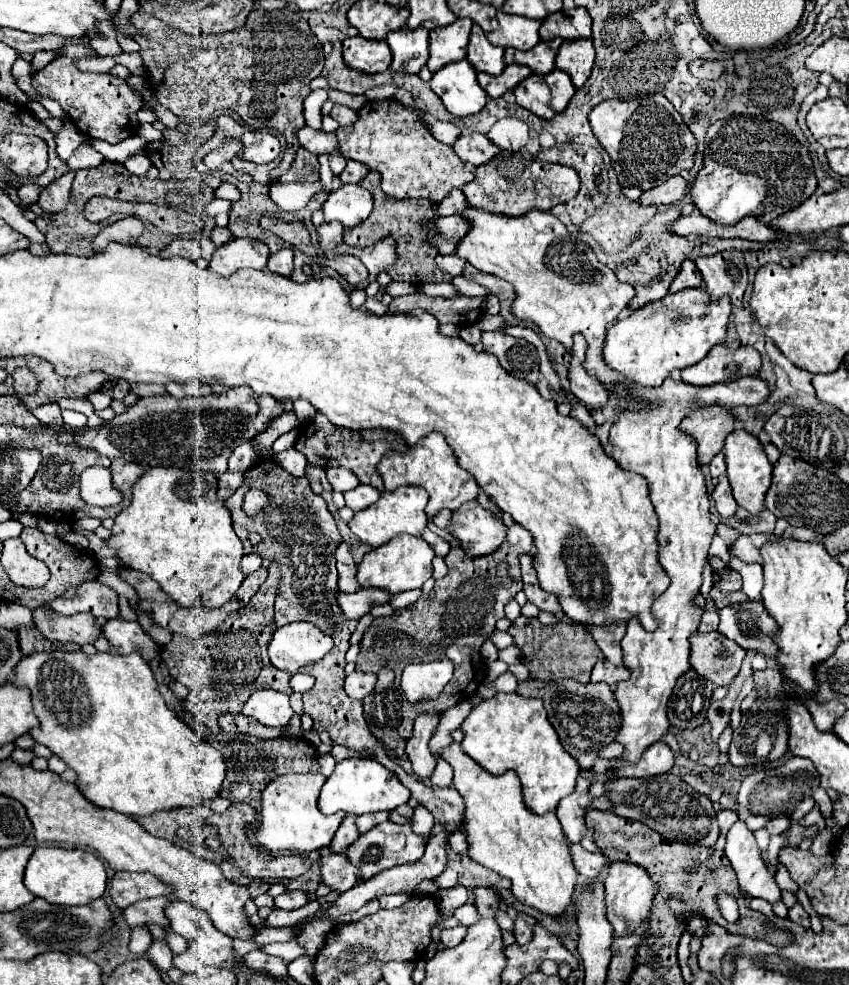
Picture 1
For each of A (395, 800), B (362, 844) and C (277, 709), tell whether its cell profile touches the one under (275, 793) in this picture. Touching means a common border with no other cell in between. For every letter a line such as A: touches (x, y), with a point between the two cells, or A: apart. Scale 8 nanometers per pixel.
A: touches (318, 806)
B: apart
C: apart

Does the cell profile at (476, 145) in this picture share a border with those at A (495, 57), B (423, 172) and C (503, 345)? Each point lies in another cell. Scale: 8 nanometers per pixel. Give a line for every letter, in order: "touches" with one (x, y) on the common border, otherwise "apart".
A: apart
B: touches (456, 154)
C: apart

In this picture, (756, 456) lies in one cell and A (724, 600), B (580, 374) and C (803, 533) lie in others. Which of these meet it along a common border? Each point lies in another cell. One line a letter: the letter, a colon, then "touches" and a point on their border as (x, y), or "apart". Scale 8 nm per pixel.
A: apart
B: apart
C: apart

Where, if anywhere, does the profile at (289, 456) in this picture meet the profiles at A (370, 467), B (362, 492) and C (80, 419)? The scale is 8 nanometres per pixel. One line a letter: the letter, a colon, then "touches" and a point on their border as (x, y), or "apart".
A: touches (302, 453)
B: apart
C: apart

